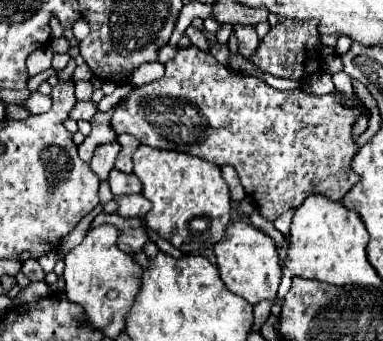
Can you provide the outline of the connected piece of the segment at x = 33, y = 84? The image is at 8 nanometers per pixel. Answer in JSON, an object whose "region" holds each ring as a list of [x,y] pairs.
{"region":[[[46,69],[46,71],[38,73],[36,77],[30,77],[30,79],[28,79],[28,89],[30,89],[30,91],[36,91],[38,85],[40,85],[42,81],[46,81],[48,77],[52,77],[52,75],[58,75],[58,71],[56,71],[56,69]]]}

